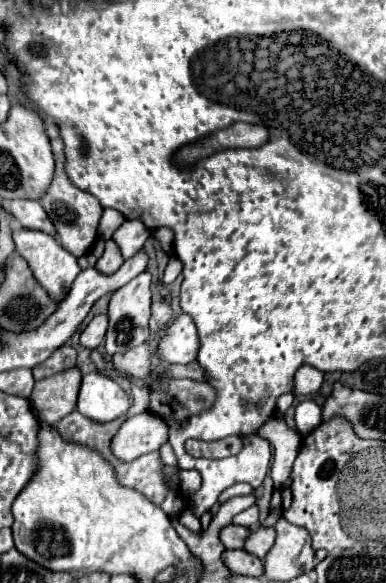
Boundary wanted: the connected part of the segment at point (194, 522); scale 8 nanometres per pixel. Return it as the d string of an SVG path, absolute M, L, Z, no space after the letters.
M186 507L186 509L180 513L180 523L182 523L184 527L188 527L190 531L194 531L194 533L202 531L202 523L200 523L200 519L190 511L190 507Z

